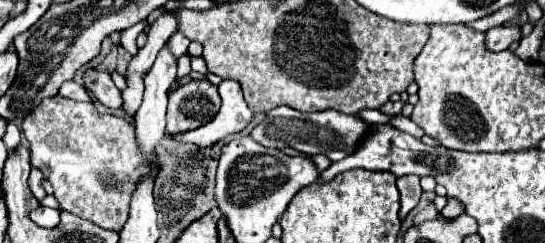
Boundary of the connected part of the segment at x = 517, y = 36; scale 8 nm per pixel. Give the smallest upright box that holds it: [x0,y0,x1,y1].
[485,24,521,52]

